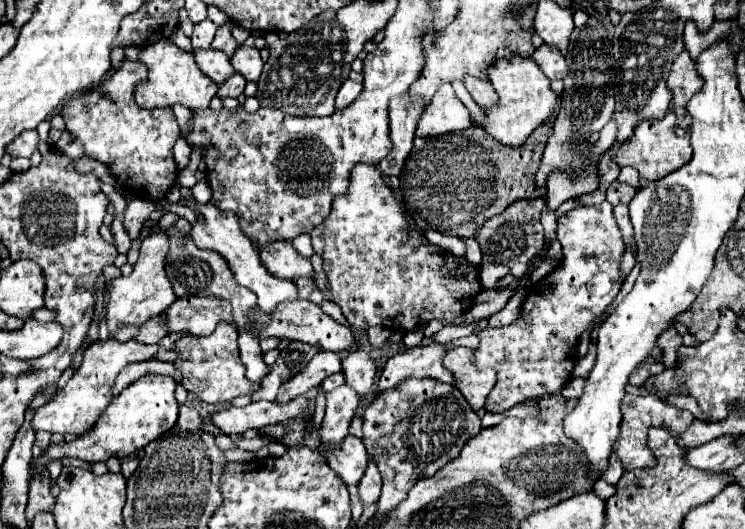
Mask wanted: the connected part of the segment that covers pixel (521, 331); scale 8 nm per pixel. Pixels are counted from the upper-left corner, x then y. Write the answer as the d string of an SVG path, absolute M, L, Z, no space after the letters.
M608 201L594 207L576 207L562 215L556 237L562 243L564 261L530 287L518 319L508 327L486 327L478 333L480 345L472 353L472 363L476 363L476 369L492 367L496 371L496 385L486 399L486 411L490 413L504 413L528 399L560 393L572 379L580 335L596 317L604 315L622 287L620 257L624 255L624 241Z

